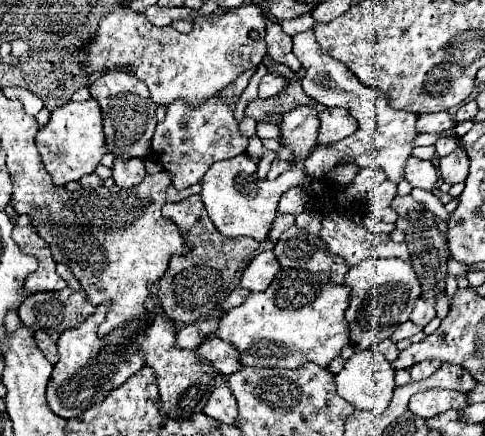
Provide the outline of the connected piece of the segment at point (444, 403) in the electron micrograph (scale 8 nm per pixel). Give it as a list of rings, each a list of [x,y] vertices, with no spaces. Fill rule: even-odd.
[[[425,390],[415,394],[409,400],[409,410],[415,416],[425,418],[433,418],[437,414],[441,414],[443,410],[453,408],[453,392],[455,390]]]

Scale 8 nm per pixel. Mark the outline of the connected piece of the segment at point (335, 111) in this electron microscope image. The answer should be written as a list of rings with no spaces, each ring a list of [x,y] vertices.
[[[327,108],[319,112],[319,142],[339,142],[351,136],[357,128],[355,118],[345,108]]]

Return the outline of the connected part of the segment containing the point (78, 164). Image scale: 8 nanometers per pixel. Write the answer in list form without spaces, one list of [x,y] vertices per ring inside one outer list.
[[[89,98],[87,102],[67,102],[59,106],[51,114],[51,120],[37,132],[37,148],[55,186],[65,186],[67,182],[95,172],[101,158],[107,154],[99,104]]]

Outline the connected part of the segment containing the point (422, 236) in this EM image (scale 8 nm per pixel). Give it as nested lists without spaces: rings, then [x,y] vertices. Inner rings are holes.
[[[395,196],[395,200],[391,202],[391,208],[399,214],[399,230],[405,232],[405,242],[411,248],[411,264],[415,268],[415,274],[421,280],[421,288],[423,288],[423,298],[429,304],[437,302],[437,294],[445,292],[445,280],[447,280],[447,260],[449,260],[449,252],[447,252],[447,238],[439,232],[437,222],[435,222],[435,214],[429,212],[423,204],[415,202],[413,196]]]

